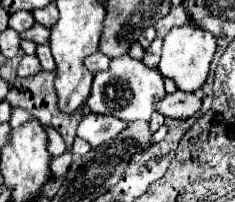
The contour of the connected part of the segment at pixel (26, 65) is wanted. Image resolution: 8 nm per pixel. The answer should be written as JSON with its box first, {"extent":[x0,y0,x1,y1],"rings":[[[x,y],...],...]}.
{"extent":[18,55,42,77],"rings":[[[24,55],[20,65],[18,65],[18,75],[20,77],[28,77],[28,75],[34,75],[38,71],[42,71],[42,67],[38,63],[38,57],[36,55]]]}

